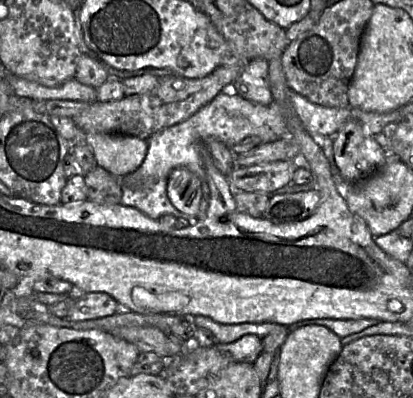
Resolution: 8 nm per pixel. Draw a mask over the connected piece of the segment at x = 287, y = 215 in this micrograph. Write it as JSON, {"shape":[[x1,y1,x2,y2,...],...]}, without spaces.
{"shape":[[317,188,297,193,273,193,262,214,264,219,285,224,303,221,314,214,321,202]]}

